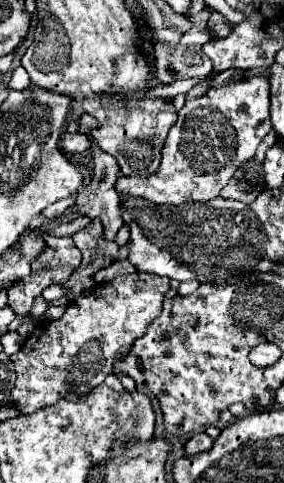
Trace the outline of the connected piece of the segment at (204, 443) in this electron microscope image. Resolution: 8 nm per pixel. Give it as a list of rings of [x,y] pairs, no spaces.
[[[197,433],[197,435],[193,435],[193,437],[185,443],[185,453],[187,453],[187,455],[203,453],[203,451],[209,451],[211,445],[213,445],[213,439],[211,439],[207,433]]]

